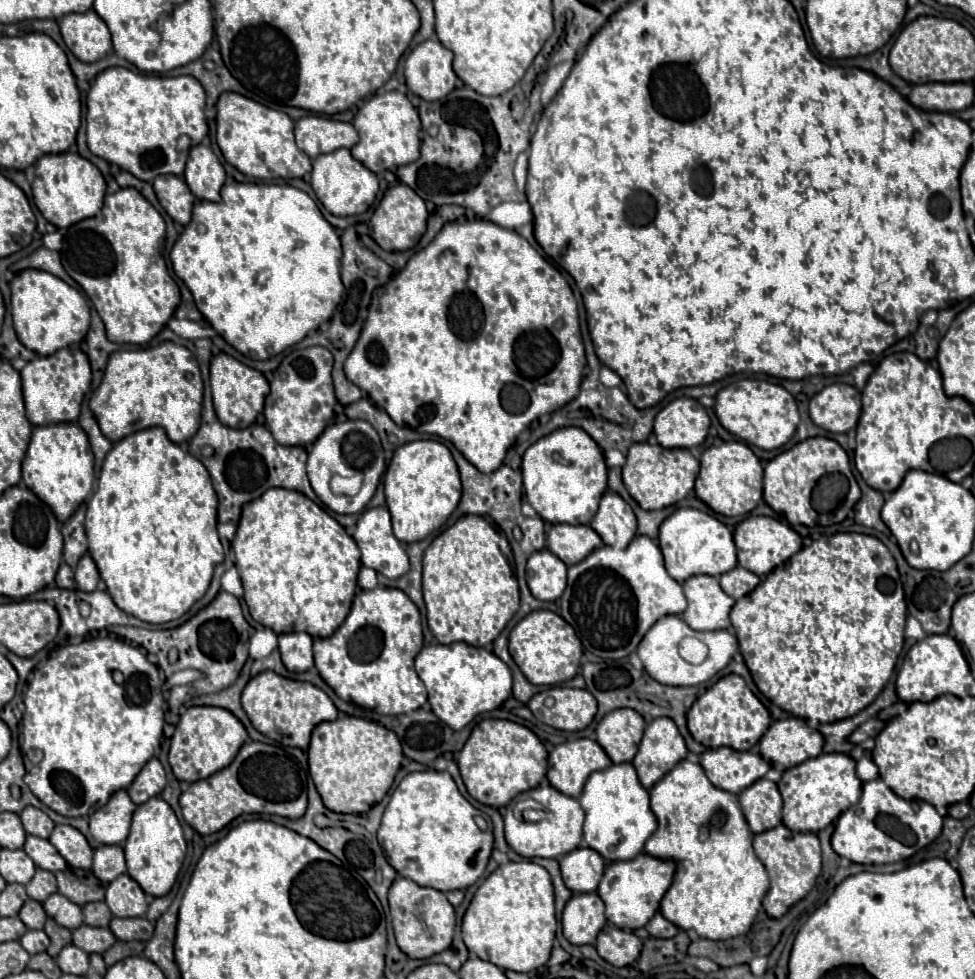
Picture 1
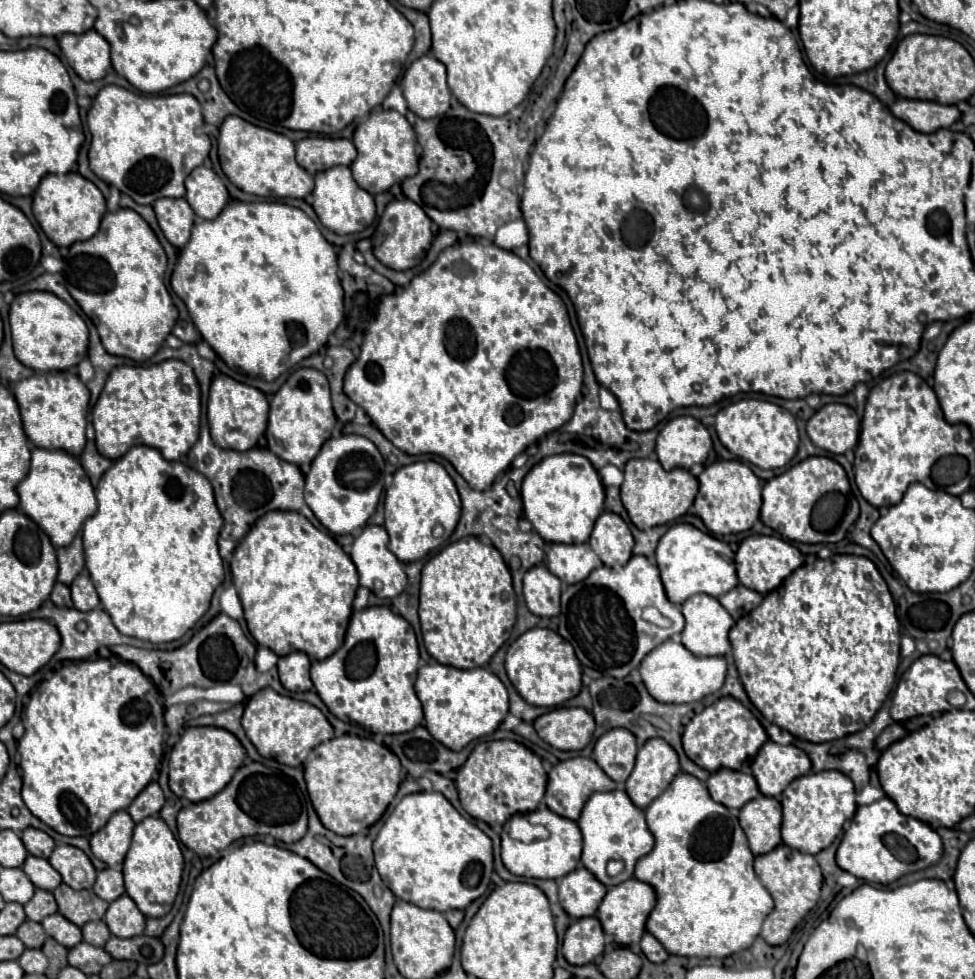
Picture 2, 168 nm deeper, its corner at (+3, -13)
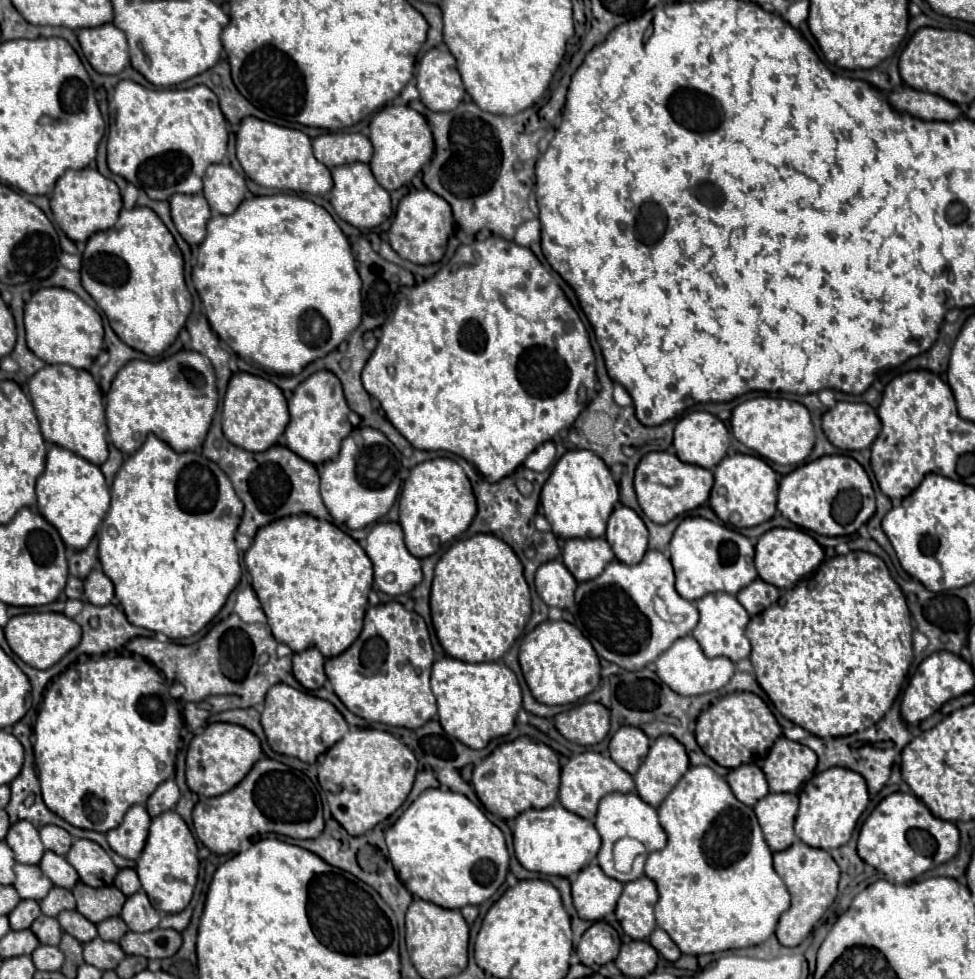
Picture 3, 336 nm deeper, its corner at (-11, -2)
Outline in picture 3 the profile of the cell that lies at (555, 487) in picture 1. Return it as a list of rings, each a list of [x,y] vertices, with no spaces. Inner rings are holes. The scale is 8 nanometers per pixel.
[[[569,450],[553,466],[541,490],[541,506],[551,530],[561,538],[599,538],[619,502],[619,488],[609,466],[591,450]]]

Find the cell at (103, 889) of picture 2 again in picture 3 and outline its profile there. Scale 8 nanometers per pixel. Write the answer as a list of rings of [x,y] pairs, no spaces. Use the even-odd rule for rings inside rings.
[[[123,868],[123,870],[119,870],[113,884],[115,884],[125,896],[131,896],[131,894],[135,894],[135,892],[141,890],[139,878],[137,878],[137,874],[135,874],[133,868]]]

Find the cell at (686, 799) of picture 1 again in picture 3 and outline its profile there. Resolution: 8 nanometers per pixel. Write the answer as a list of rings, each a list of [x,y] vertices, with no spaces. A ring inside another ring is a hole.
[[[691,766],[687,770],[687,774],[679,780],[679,784],[669,792],[669,796],[659,804],[657,808],[659,812],[659,822],[663,826],[663,830],[667,832],[669,840],[667,840],[667,846],[663,850],[657,850],[657,852],[651,852],[647,856],[647,864],[645,864],[645,876],[649,876],[655,884],[657,884],[657,890],[659,890],[659,902],[655,904],[655,918],[657,918],[657,926],[667,930],[667,934],[671,934],[671,940],[679,946],[679,950],[683,954],[713,954],[713,952],[723,952],[723,950],[731,950],[731,948],[745,948],[745,946],[757,946],[761,944],[763,940],[767,940],[773,932],[775,932],[775,926],[777,926],[777,920],[779,916],[789,908],[789,892],[785,888],[785,882],[777,876],[777,872],[773,870],[773,864],[771,864],[771,850],[763,838],[763,832],[761,832],[761,826],[755,818],[755,812],[753,808],[741,804],[735,794],[731,792],[729,784],[719,776],[715,774],[709,766]]]

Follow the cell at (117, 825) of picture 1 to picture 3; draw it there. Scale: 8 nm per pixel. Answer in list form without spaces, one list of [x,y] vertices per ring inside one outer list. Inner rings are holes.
[[[143,804],[131,806],[123,822],[117,828],[107,832],[107,842],[111,850],[115,850],[123,858],[137,860],[147,840],[149,822],[151,822],[151,816],[147,814]]]

